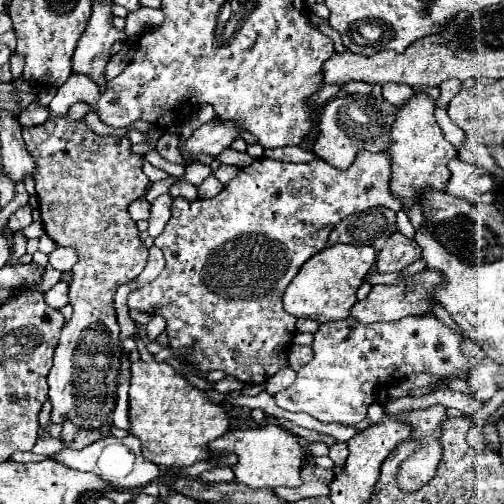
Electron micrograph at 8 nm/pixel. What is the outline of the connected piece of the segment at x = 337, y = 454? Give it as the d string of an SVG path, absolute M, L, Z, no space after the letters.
M334 443L334 445L330 447L330 459L336 463L336 469L344 465L346 457L348 457L348 447L346 447L346 443Z

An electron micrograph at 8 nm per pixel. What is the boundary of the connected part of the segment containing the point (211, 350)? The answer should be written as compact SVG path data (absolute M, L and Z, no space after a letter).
M362 151L360 155L356 155L356 161L348 167L348 169L336 169L324 161L312 161L312 163L304 163L304 165L296 165L296 163L282 163L276 159L254 159L252 165L242 167L240 173L228 183L224 185L222 193L218 193L212 199L196 199L196 201L186 201L186 199L174 199L172 203L172 215L164 227L164 231L156 237L156 247L162 249L164 257L166 257L166 267L162 269L162 273L148 285L144 285L142 289L136 289L130 293L128 297L128 305L130 309L140 309L146 311L150 315L162 315L166 319L166 333L168 333L168 341L172 349L192 349L192 357L190 363L194 363L194 367L202 373L208 373L212 369L220 369L226 375L234 375L236 379L244 381L244 383L264 383L268 377L272 377L284 363L286 363L286 355L294 331L296 331L296 317L292 317L284 307L282 307L282 297L286 287L290 285L290 281L294 279L294 275L300 271L300 267L320 249L326 247L328 235L330 231L336 227L336 223L340 223L344 217L366 211L370 207L390 207L394 211L398 211L402 207L400 201L396 201L390 191L390 157L386 153L370 153L370 151Z

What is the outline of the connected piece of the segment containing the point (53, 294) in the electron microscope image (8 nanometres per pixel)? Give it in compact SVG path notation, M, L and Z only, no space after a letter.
M58 281L50 291L46 291L44 301L54 309L62 309L68 303L68 281Z

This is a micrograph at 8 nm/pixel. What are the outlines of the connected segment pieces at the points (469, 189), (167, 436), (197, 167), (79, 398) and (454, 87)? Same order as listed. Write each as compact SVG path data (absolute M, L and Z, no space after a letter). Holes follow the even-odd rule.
M456 157L448 163L448 169L450 169L452 177L444 191L448 191L452 197L466 199L472 205L478 203L480 195L484 195L486 191L490 191L494 187L494 179L484 167L464 163Z
M136 361L130 371L130 433L142 441L144 459L162 467L188 467L208 459L204 447L230 429L230 415L224 405L214 403L206 391L188 383L166 361ZM194 447L200 451L194 453Z
M196 161L196 163L192 163L192 165L186 167L186 175L184 175L184 179L186 179L188 183L192 183L192 185L200 185L210 173L212 173L212 171L210 171L208 165Z
M68 115L66 117L56 117L56 119L48 119L46 123L42 125L34 125L34 127L24 127L22 129L22 135L24 135L24 141L26 141L26 147L30 151L30 155L34 157L36 165L38 165L38 171L36 171L36 195L38 195L38 203L40 203L40 215L42 215L42 225L44 225L44 231L46 235L60 247L72 247L76 253L78 253L78 261L76 265L72 267L70 271L70 305L74 309L70 321L64 323L62 327L62 335L60 335L60 343L56 347L56 353L54 353L54 365L48 373L48 385L50 385L50 403L52 403L52 413L50 413L50 421L52 423L64 423L64 419L72 417L72 421L80 423L80 425L92 425L92 427L100 427L110 415L112 415L112 409L114 409L114 403L116 403L116 367L120 365L120 341L118 341L118 333L120 333L120 327L118 327L118 321L116 321L116 311L114 311L114 293L116 289L122 285L122 283L128 283L132 279L138 277L138 273L142 273L146 261L148 261L148 247L142 243L142 239L138 237L138 229L136 229L136 223L130 219L128 215L128 205L134 201L134 199L142 199L148 191L148 177L144 175L142 171L142 155L136 155L132 153L132 143L128 137L106 137L106 135L96 135L84 119L78 119L78 121L70 121ZM88 413L94 413L92 419L86 419Z
M456 79L444 81L444 83L440 85L442 95L440 95L440 99L436 101L436 105L438 105L438 107L440 107L440 105L448 105L448 103L460 93L460 89L462 89L462 83L460 83L460 81L456 81Z

